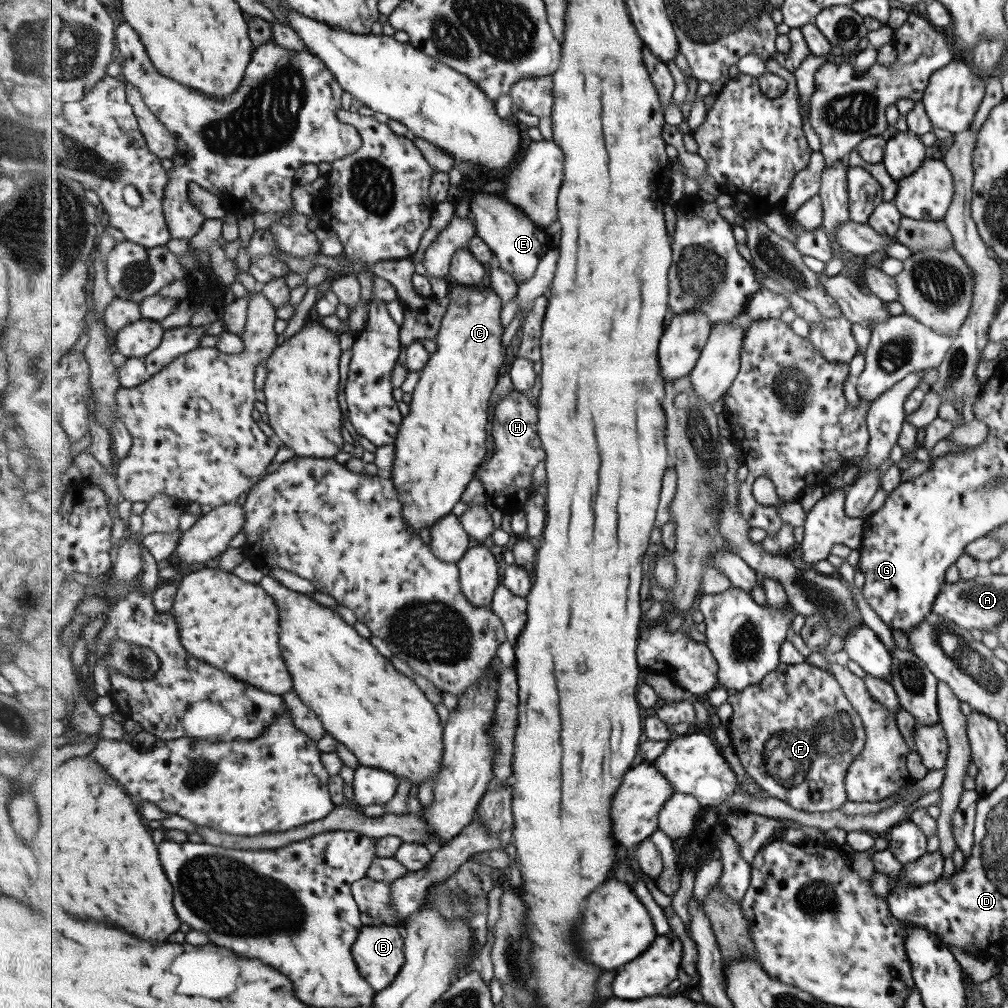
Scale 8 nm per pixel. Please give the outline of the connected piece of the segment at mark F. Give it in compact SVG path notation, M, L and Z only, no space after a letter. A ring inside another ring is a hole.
M782 662L780 668L768 674L760 684L736 691L729 697L728 703L734 710L727 723L729 744L741 760L744 770L769 796L784 800L805 812L838 810L848 801L843 779L847 768L864 747L865 733L857 712L851 708L831 674L807 662Z

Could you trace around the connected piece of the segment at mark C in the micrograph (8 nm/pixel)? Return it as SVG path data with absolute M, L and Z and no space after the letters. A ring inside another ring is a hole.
M453 283L450 288L449 304L436 338L437 350L432 354L428 365L421 371L420 379L412 393L412 400L409 404L410 410L401 423L400 434L395 444L397 455L395 455L395 463L393 463L393 471L390 476L390 479L396 484L395 488L397 488L401 506L403 506L404 517L417 532L421 528L431 528L444 516L452 514L451 510L455 508L457 502L461 501L461 496L467 490L467 484L473 480L475 473L478 472L482 466L481 463L485 460L485 454L487 454L487 424L490 423L490 403L493 401L494 391L498 385L498 380L500 380L499 372L501 372L501 368L505 364L505 358L507 358L505 348L503 348L502 310L504 307L504 300L492 287L465 286Z

